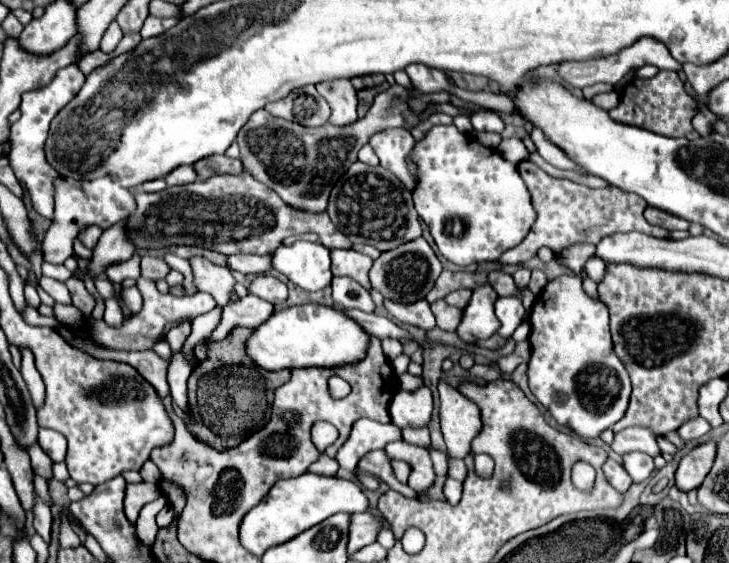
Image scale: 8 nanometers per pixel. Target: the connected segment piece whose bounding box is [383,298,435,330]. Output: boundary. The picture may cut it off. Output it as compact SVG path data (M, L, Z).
M385 298L383 304L391 316L395 316L397 320L401 320L405 324L413 324L423 330L435 328L435 316L433 316L427 300L417 300L415 304L395 304Z

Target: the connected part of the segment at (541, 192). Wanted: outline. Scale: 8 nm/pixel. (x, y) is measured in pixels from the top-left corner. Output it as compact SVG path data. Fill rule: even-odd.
M525 160L517 166L525 186L531 192L531 202L533 208L537 212L537 220L531 226L529 234L523 238L523 242L515 248L511 248L509 252L505 252L497 262L499 264L525 264L529 262L539 248L547 246L551 248L555 254L557 250L565 250L573 244L597 244L603 236L607 234L615 234L615 232L645 232L657 238L669 238L671 234L665 228L659 226L651 226L645 218L643 212L647 208L647 202L643 198L639 198L637 194L627 194L619 188L601 188L601 190L593 190L587 186L579 186L571 180L561 180L561 178L553 178L549 174L545 174L539 166L535 166L533 162ZM549 188L549 194L547 194ZM549 200L549 204L547 204Z

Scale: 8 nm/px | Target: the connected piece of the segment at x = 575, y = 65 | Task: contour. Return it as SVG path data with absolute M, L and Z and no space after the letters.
M641 38L635 44L631 44L629 48L623 48L621 52L601 58L601 60L589 60L589 62L563 62L559 66L559 74L563 80L567 80L571 86L575 88L587 88L593 86L597 82L605 82L605 84L617 84L627 72L631 72L633 68L645 66L645 64L653 64L659 70L681 70L681 64L667 52L667 48L663 48L663 44L659 40L651 40L651 38Z

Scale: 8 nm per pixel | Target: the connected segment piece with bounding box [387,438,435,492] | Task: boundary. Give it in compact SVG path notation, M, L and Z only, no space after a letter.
M401 438L401 440L395 440L395 442L387 444L387 454L395 454L395 460L403 460L411 466L409 486L415 492L423 492L425 488L429 488L433 484L435 472L433 472L429 448L409 444Z

